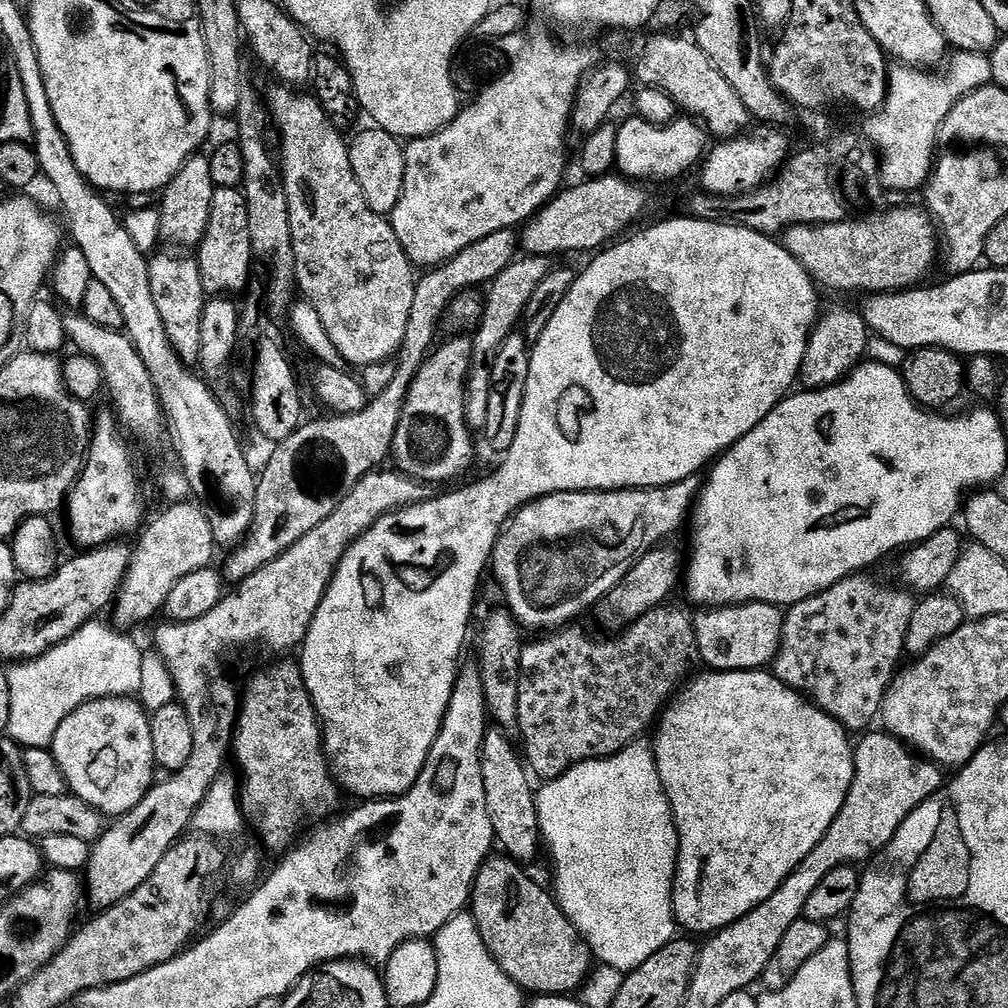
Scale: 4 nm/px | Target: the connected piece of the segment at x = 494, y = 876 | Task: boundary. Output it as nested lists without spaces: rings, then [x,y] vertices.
[[[489,857],[475,878],[470,901],[470,915],[479,930],[487,955],[492,956],[498,968],[515,982],[521,991],[535,995],[567,995],[577,991],[586,982],[594,966],[591,948],[569,922],[555,897],[532,879],[511,858]]]

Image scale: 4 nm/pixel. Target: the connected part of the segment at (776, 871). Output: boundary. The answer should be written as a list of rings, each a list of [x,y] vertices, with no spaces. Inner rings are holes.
[[[704,670],[704,673],[691,682],[685,683],[675,693],[674,699],[665,707],[658,723],[656,732],[656,769],[660,775],[660,781],[664,787],[664,793],[668,795],[668,805],[672,807],[672,820],[676,823],[676,833],[680,836],[680,852],[676,855],[676,882],[672,890],[672,913],[676,916],[676,923],[681,929],[688,932],[704,932],[711,934],[720,932],[726,926],[738,922],[750,910],[754,910],[778,886],[782,886],[784,879],[793,872],[822,842],[826,830],[830,830],[830,822],[838,818],[838,810],[842,810],[842,802],[846,802],[846,782],[852,782],[848,774],[842,774],[842,778],[836,778],[834,772],[828,772],[828,766],[818,766],[818,758],[828,758],[828,742],[842,740],[842,733],[846,730],[834,718],[830,718],[820,708],[812,703],[807,696],[801,696],[799,692],[788,688],[776,676],[768,670],[753,670],[751,672],[718,672]],[[820,776],[828,776],[826,782],[820,780]]]

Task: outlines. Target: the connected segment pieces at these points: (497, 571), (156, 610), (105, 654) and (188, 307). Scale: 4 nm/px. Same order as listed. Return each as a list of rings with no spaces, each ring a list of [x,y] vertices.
[[[699,475],[686,478],[677,484],[662,486],[661,488],[621,488],[615,492],[555,492],[549,496],[542,496],[538,500],[533,500],[531,504],[524,505],[519,512],[515,513],[509,519],[506,527],[501,531],[495,548],[492,550],[490,561],[490,572],[496,575],[496,580],[500,583],[500,588],[504,591],[504,600],[508,612],[517,625],[525,628],[544,628],[540,630],[555,630],[561,626],[567,625],[579,612],[587,610],[591,604],[599,605],[608,591],[614,585],[619,584],[624,575],[632,569],[637,560],[644,555],[650,548],[657,547],[658,542],[664,542],[668,535],[679,526],[685,523],[690,509],[702,487],[702,480]]]
[[[176,502],[169,508],[172,509],[162,513],[152,525],[149,523],[139,533],[140,541],[134,544],[132,565],[129,566],[114,599],[116,620],[121,625],[116,624],[121,629],[132,630],[128,628],[150,619],[151,616],[159,617],[178,578],[194,574],[194,570],[209,567],[213,563],[212,555],[218,552],[212,523],[199,503]]]
[[[98,620],[88,621],[50,651],[9,669],[11,704],[7,733],[11,739],[24,748],[51,747],[61,722],[86,702],[138,694],[143,649],[128,637],[131,635],[114,630]]]
[[[157,251],[149,259],[150,294],[154,294],[154,306],[158,306],[158,314],[162,318],[170,346],[186,365],[192,366],[200,359],[202,310],[206,299],[200,262],[195,255],[183,256],[183,251],[168,251],[172,252]]]

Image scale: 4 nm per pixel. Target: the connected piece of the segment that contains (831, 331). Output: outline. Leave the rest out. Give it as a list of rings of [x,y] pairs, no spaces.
[[[832,306],[817,319],[808,338],[806,354],[803,355],[799,385],[806,390],[816,391],[841,382],[867,355],[870,332],[863,315],[846,306]]]

